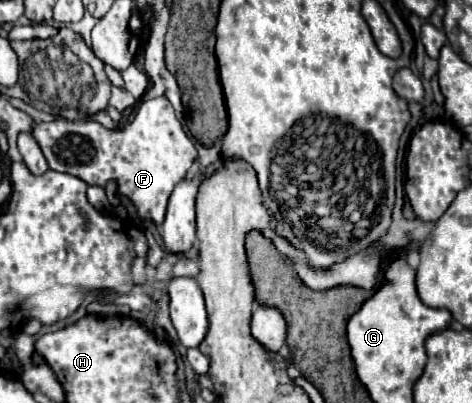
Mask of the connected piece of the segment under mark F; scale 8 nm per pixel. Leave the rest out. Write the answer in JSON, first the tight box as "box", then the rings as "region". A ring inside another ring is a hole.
{"box":[31,98,197,224],"region":[[[167,98],[141,102],[135,118],[123,129],[103,128],[93,120],[71,122],[59,118],[35,124],[31,134],[43,150],[51,170],[69,172],[87,184],[99,186],[105,186],[111,178],[115,178],[120,183],[120,195],[129,196],[137,206],[139,216],[151,218],[155,224],[163,222],[167,200],[175,184],[185,178],[197,158],[197,150],[183,132],[183,126]]]}

